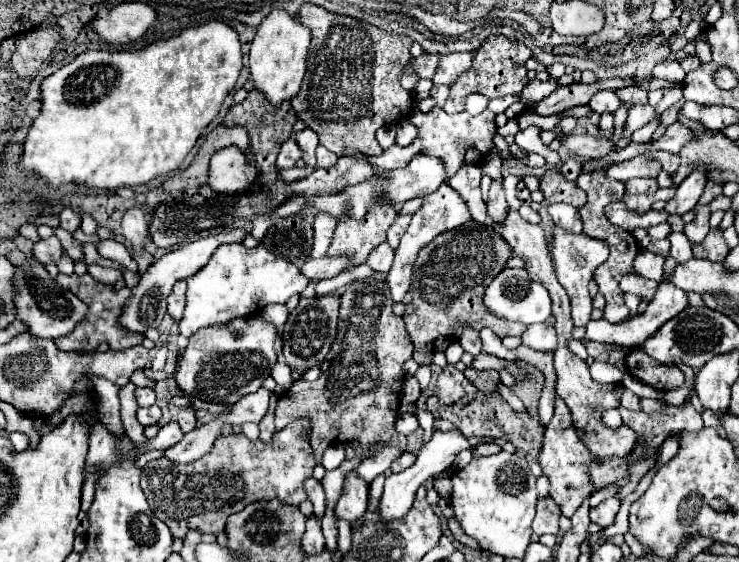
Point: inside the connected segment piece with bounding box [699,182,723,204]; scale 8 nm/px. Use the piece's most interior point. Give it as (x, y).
(712, 190)

